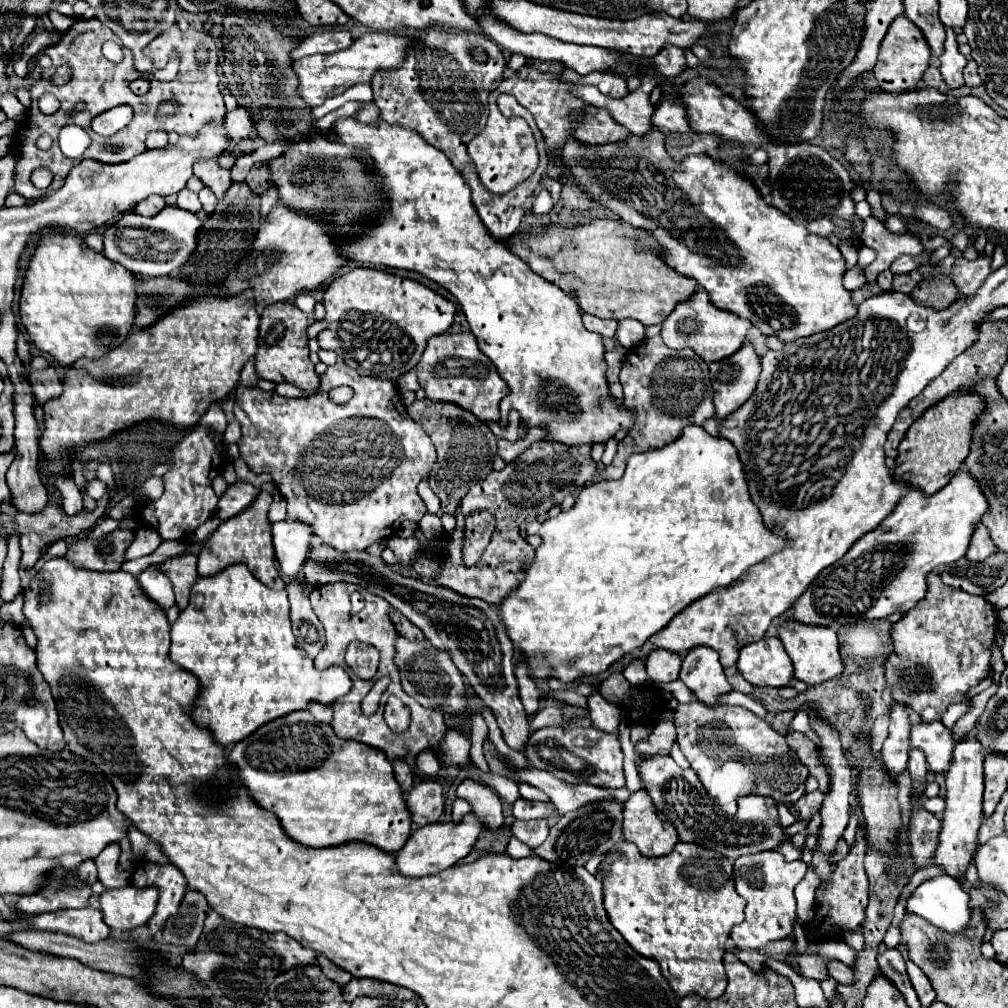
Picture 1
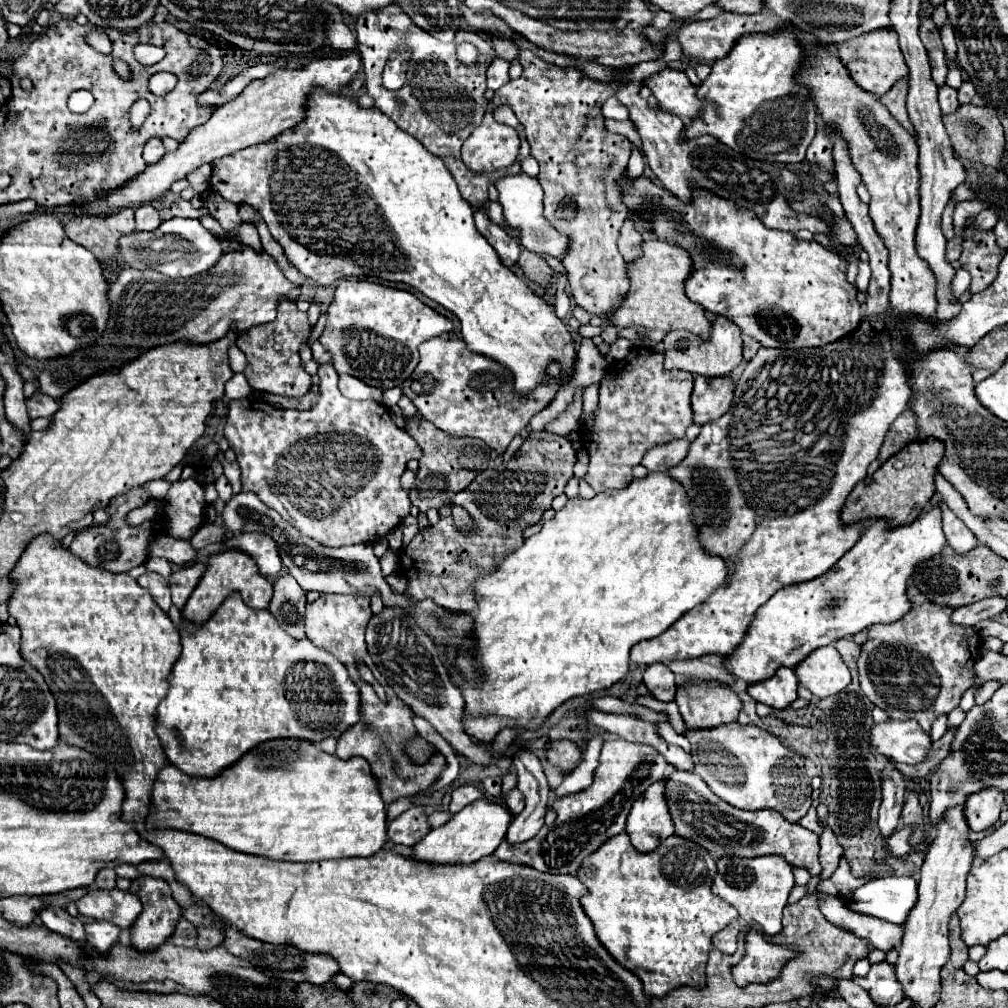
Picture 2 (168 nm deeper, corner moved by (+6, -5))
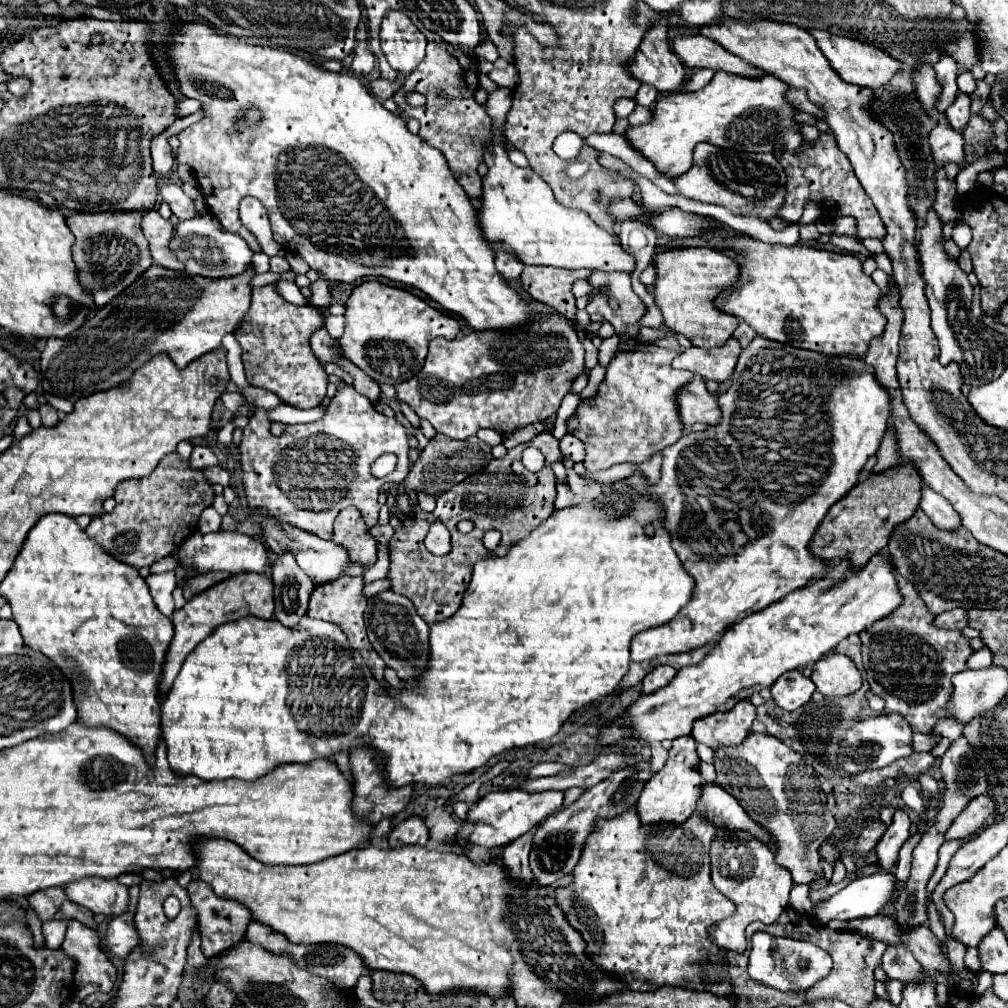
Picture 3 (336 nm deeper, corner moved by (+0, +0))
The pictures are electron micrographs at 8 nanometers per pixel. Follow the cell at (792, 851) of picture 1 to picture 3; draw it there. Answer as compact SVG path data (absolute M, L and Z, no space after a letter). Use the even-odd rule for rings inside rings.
M797 884L795 888L793 888L793 892L791 892L791 908L793 910L797 910L797 912L801 912L801 914L811 914L813 912L813 904L811 904L811 900L809 900L809 886L801 886L801 884Z

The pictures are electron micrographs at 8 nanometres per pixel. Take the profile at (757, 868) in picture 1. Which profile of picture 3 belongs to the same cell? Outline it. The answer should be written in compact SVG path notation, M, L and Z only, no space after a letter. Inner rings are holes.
M717 836L711 846L711 880L715 888L735 902L737 912L725 918L713 928L709 928L711 940L727 950L743 952L747 946L745 928L747 924L761 920L763 924L773 924L789 904L789 892L793 888L791 874L775 862L775 852L759 840L753 838L733 838Z

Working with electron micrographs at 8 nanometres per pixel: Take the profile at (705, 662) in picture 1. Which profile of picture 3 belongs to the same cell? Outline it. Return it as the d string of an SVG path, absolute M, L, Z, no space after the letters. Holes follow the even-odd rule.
M741 700L729 712L715 712L693 722L691 736L709 748L739 744L749 732L755 720L755 706L749 700Z

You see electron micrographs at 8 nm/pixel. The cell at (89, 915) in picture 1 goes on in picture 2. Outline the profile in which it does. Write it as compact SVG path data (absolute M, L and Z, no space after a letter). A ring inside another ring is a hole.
M95 921L85 925L87 931L87 941L93 949L97 949L99 953L109 953L111 947L119 941L119 927L109 923L109 921Z

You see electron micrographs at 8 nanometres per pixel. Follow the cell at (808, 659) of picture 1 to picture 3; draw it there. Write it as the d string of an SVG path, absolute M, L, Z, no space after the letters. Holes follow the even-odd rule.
M831 652L815 662L811 680L823 696L837 698L847 696L861 686L861 672L849 656Z

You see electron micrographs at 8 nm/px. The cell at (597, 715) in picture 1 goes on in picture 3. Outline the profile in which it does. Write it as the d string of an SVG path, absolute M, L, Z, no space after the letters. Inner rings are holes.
M507 790L507 792L489 792L477 804L473 804L467 812L467 820L463 826L471 826L473 832L469 834L469 846L481 846L487 850L501 848L515 840L517 836L529 832L533 826L541 824L553 810L559 810L564 801L564 792L547 790L537 794L527 794L523 790Z

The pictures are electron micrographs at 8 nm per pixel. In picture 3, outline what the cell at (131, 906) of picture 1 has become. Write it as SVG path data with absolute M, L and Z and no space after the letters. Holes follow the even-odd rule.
M79 880L65 886L69 900L89 908L93 914L121 916L129 908L129 890L117 880Z

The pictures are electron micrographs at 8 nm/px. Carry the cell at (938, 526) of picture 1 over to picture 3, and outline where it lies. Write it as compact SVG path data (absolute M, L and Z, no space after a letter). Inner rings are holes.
M881 552L859 570L843 558L823 578L733 624L701 664L679 670L673 684L633 702L623 718L601 732L601 742L613 744L629 734L647 742L675 740L691 732L693 720L713 712L727 712L739 700L769 688L781 674L815 664L825 652L835 650L843 638L863 632L903 604L895 574L893 560Z

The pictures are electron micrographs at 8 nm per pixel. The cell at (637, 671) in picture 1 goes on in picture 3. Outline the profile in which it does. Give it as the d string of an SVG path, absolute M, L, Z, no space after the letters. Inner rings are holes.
M679 736L677 740L673 740L665 766L651 776L641 792L641 798L637 802L637 814L641 818L641 824L647 826L659 822L685 822L693 814L693 804L697 804L701 784L703 780L699 776L699 756L695 752L695 740L693 736Z

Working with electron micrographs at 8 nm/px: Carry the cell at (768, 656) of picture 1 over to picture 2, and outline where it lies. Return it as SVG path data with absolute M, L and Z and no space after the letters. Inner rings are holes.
M779 669L775 677L769 681L761 681L761 685L749 685L749 695L755 701L761 701L773 709L785 709L797 699L797 677L793 669Z

